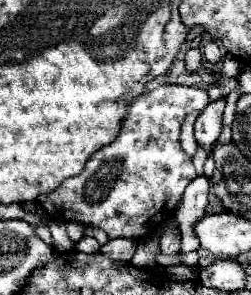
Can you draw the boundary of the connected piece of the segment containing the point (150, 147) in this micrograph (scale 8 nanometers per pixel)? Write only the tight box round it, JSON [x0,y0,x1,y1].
[38,85,208,239]

